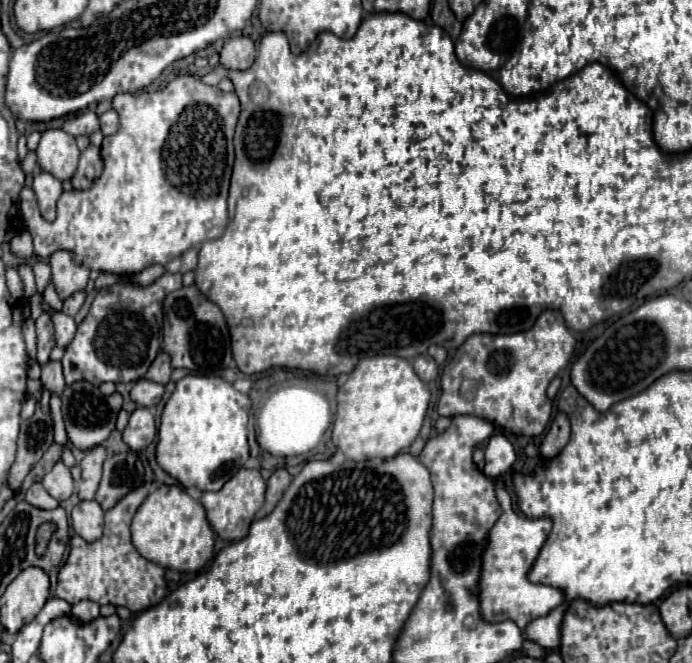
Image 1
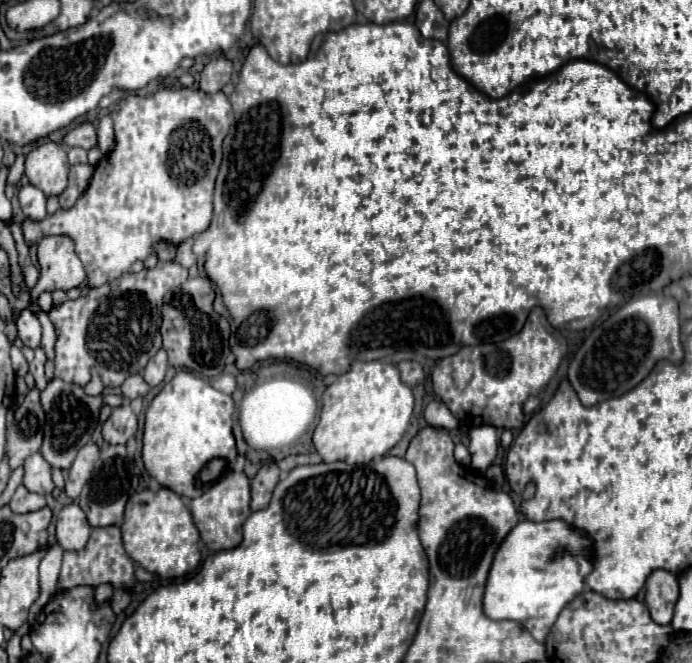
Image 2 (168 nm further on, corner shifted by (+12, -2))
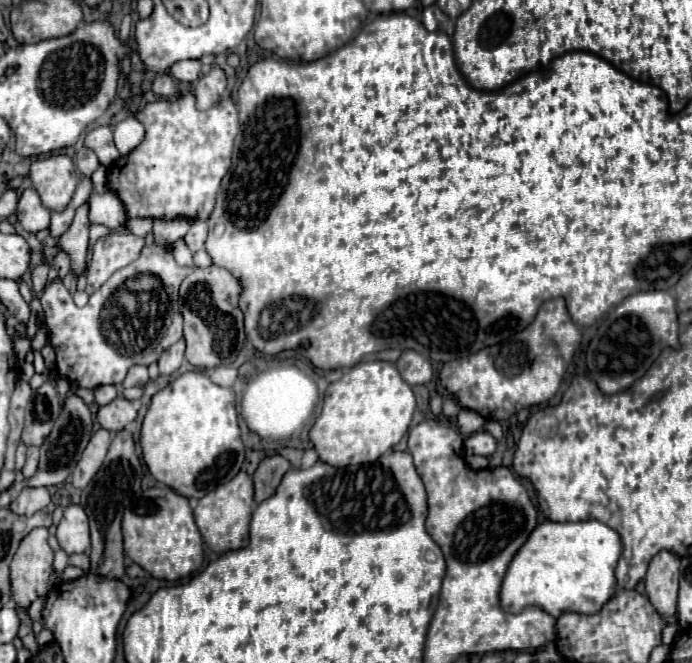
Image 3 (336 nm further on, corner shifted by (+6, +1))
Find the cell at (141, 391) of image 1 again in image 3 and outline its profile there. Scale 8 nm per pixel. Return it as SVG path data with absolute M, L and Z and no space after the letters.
M134 365L128 369L128 375L124 379L124 387L144 387L148 383L148 369L144 365Z

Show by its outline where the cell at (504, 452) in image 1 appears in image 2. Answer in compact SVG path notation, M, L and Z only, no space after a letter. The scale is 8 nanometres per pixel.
M476 426L470 428L470 446L468 446L470 454L472 454L472 468L480 474L484 474L488 470L488 466L492 466L496 452L498 452L498 434L496 428L492 426Z

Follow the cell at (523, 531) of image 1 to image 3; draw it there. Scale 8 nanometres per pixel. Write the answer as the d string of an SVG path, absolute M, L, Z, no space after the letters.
M600 521L540 523L522 549L516 553L502 581L500 601L510 613L538 605L552 617L562 613L598 613L616 593L616 563L622 555L622 541L614 529Z

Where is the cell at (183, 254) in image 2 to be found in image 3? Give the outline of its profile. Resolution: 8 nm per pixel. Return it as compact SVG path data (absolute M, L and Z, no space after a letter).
M196 219L196 221L192 223L192 227L190 227L190 231L186 233L184 241L186 241L188 249L190 249L192 253L196 253L196 251L200 251L200 249L204 247L206 235L208 235L208 223L206 223L206 221Z

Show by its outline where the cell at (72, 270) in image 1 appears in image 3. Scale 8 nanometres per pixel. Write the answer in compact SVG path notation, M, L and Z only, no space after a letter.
M88 203L80 205L76 209L76 217L70 225L70 229L58 239L60 249L64 249L72 259L72 271L80 275L86 269L86 251L88 251L88 231L90 231L90 219L88 219Z

